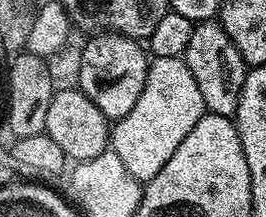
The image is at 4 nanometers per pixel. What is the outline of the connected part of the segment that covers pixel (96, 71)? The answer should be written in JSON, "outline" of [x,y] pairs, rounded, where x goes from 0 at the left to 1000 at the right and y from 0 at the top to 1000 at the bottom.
{"outline":[[[380,147],[331,184],[342,189],[316,212],[312,244],[297,258],[289,401],[402,535],[406,558],[470,544],[470,525],[485,525],[485,507],[515,488],[530,415],[545,415],[556,244],[526,189],[459,166],[447,147]]]}

